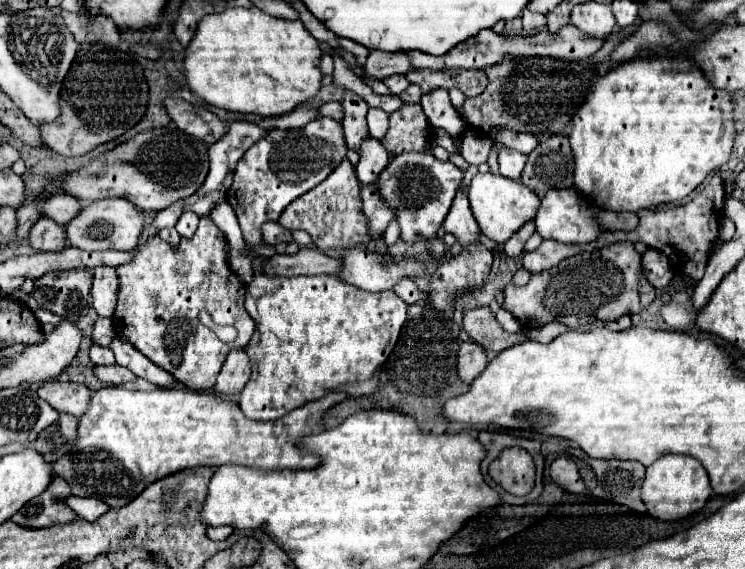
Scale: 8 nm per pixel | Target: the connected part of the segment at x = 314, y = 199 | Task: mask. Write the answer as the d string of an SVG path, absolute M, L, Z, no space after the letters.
M344 158L326 180L294 200L294 204L290 204L290 208L286 208L286 212L280 216L278 224L288 230L306 230L322 252L338 252L358 244L368 244L370 236L366 218L362 214L360 182L350 160Z

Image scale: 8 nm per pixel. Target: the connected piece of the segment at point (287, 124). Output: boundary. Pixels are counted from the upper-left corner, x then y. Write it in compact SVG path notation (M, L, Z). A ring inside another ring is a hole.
M304 106L304 108L296 108L294 112L290 112L290 114L286 114L286 116L278 116L278 118L258 118L258 116L238 116L238 118L254 120L254 122L260 124L262 128L288 130L288 128L302 128L304 124L308 124L310 120L314 120L316 116L318 116L318 108Z

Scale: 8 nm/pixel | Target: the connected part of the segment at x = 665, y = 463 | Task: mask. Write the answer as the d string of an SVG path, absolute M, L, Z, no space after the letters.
M664 454L662 458L658 458L654 464L646 468L646 478L642 484L642 500L646 504L646 510L654 518L680 520L690 512L700 510L706 504L710 494L712 494L712 488L710 488L708 472L692 456Z

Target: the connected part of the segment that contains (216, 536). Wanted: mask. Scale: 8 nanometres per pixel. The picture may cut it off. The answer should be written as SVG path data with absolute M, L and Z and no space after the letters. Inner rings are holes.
M208 526L206 536L212 538L212 540L224 540L224 538L228 538L232 532L234 532L232 526Z

